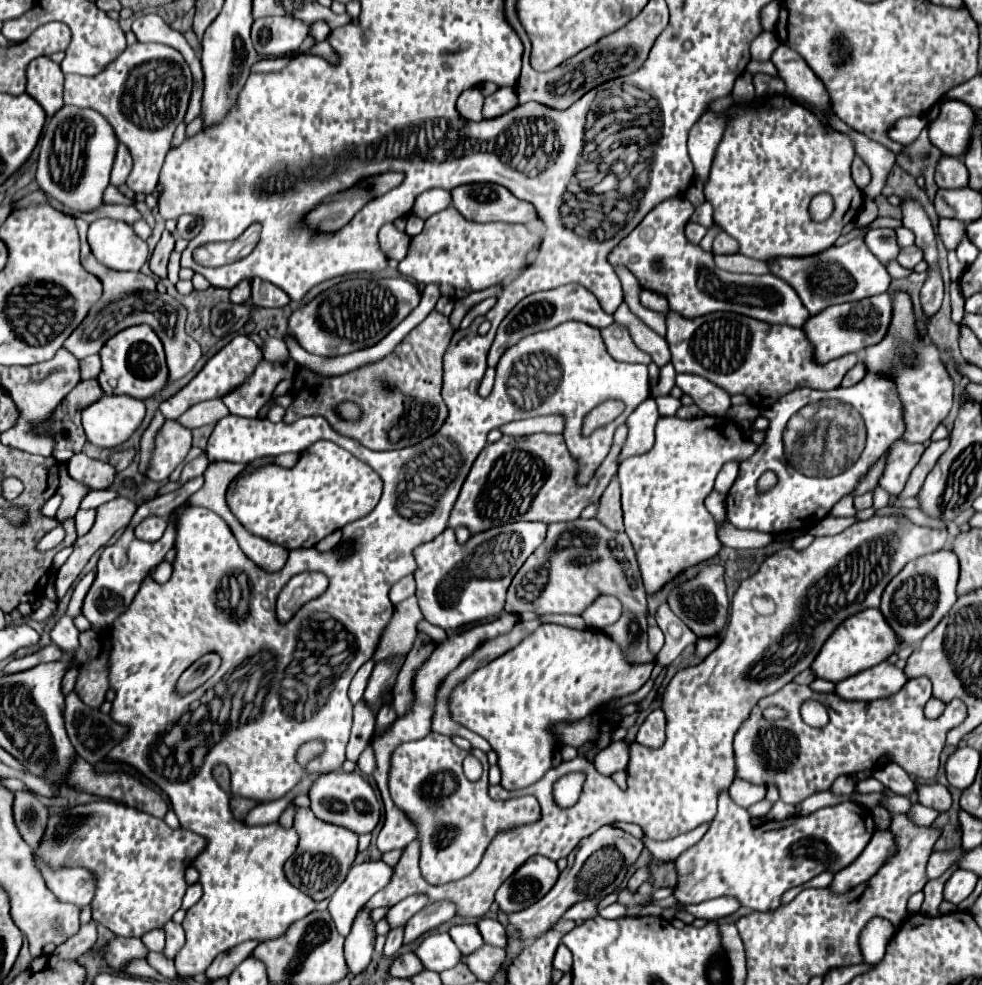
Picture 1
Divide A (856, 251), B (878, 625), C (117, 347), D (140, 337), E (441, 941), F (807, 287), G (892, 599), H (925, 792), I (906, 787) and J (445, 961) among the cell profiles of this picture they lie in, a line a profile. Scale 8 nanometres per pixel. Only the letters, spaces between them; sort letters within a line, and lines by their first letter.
A F
B
C D
E J
G
H
I

